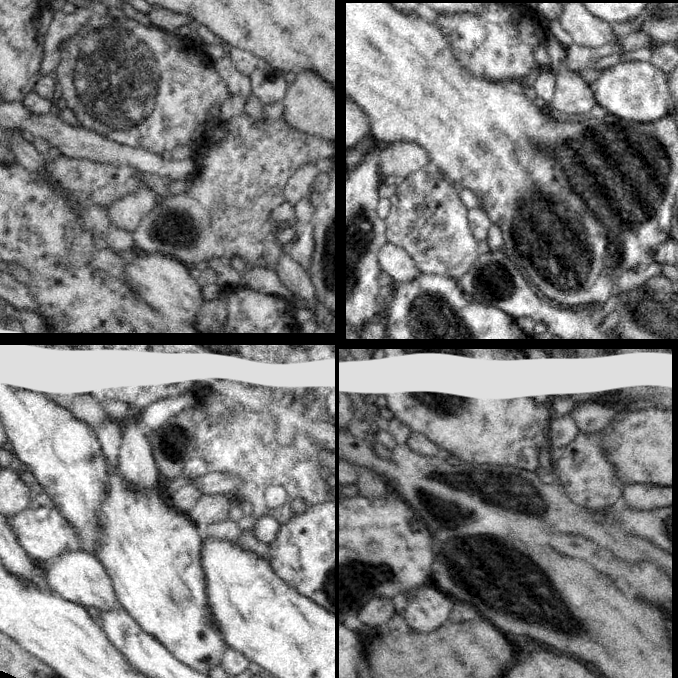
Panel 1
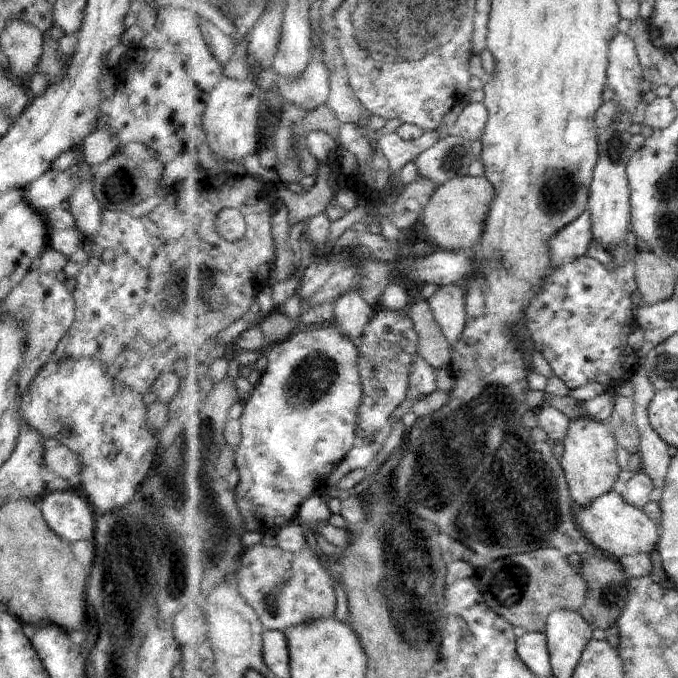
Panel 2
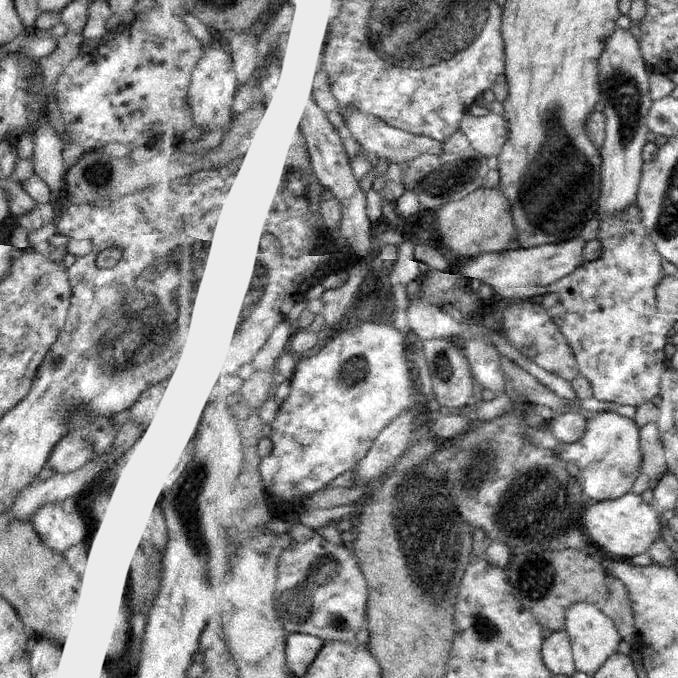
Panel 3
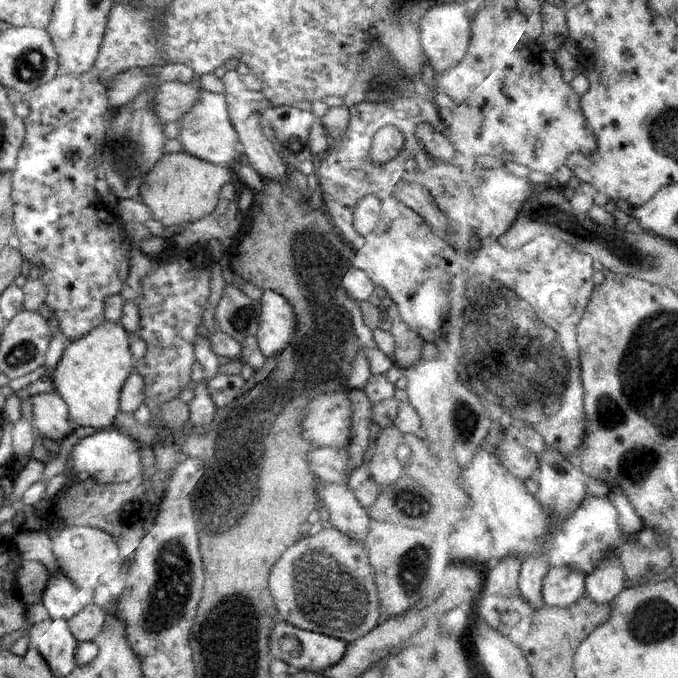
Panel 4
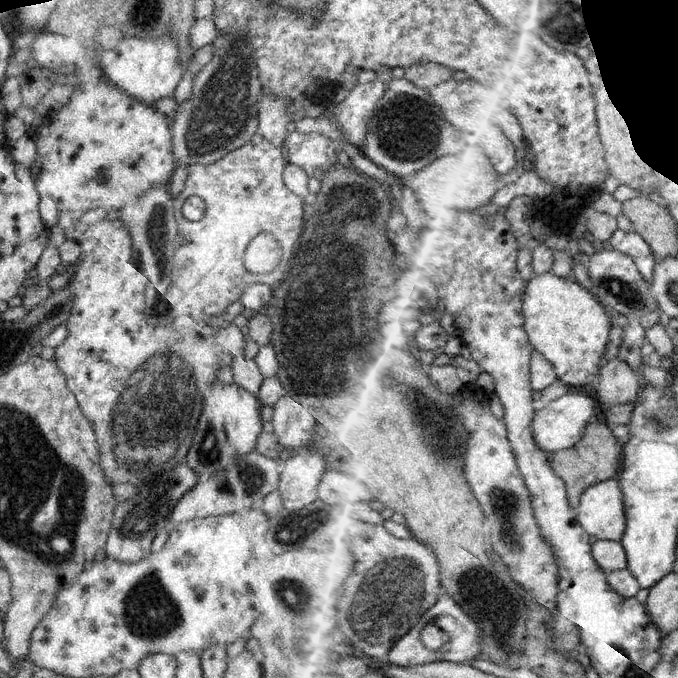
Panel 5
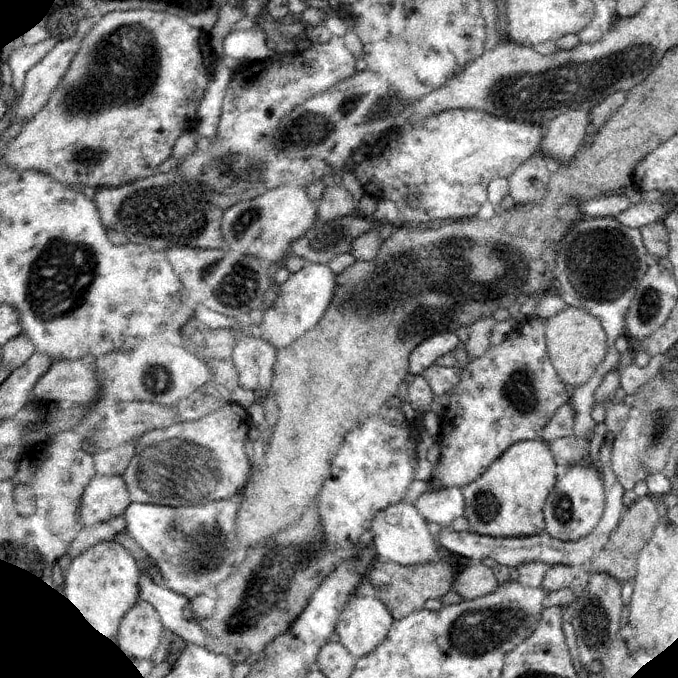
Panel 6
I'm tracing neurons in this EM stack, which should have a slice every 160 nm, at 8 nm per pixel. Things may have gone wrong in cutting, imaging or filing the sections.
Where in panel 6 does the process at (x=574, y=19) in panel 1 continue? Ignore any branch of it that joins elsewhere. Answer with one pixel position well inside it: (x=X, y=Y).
(x=473, y=583)

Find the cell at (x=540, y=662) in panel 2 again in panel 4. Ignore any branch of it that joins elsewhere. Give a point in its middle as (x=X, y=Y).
(x=83, y=626)

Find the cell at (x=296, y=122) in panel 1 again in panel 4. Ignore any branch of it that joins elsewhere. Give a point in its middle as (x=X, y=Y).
(x=180, y=189)

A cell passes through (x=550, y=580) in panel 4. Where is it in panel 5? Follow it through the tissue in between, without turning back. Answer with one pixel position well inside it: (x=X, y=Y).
(x=157, y=672)

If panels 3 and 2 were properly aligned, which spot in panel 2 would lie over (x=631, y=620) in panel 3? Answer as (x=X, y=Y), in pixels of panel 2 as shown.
(x=607, y=615)

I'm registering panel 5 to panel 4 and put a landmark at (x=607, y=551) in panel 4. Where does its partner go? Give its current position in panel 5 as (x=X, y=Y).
(x=102, y=629)

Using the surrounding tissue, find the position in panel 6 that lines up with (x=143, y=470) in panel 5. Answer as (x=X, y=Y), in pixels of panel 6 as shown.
(x=178, y=192)

